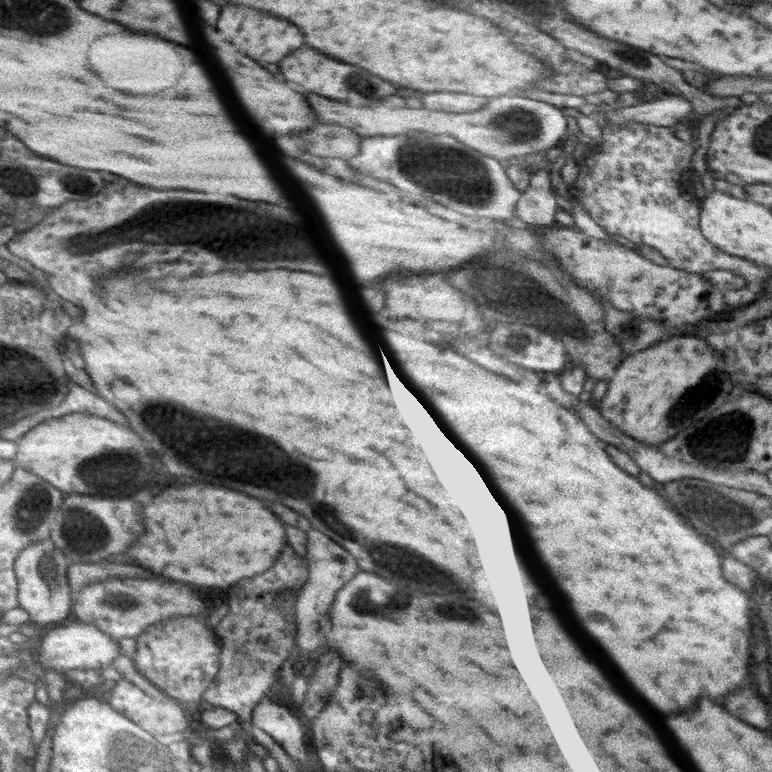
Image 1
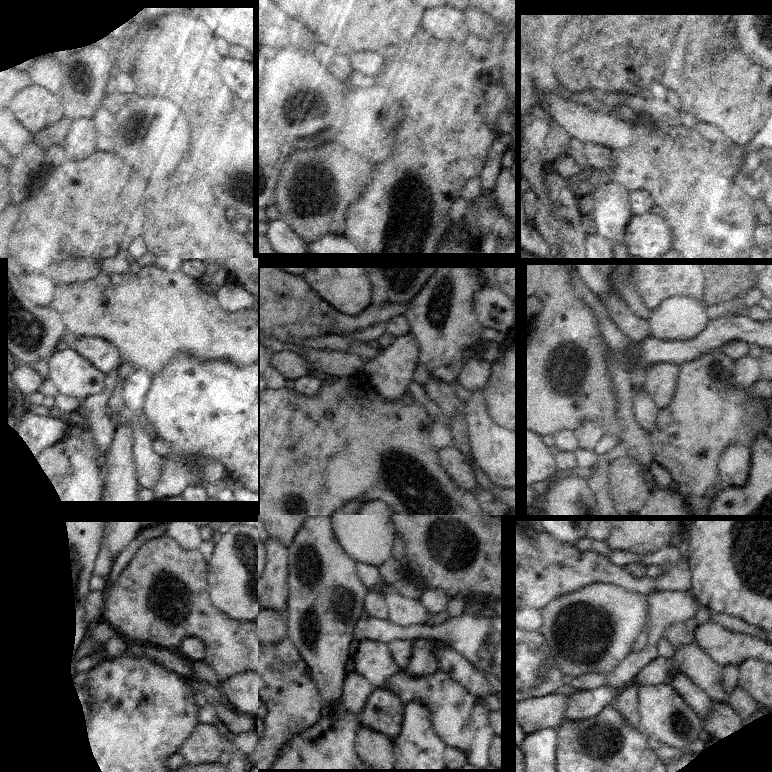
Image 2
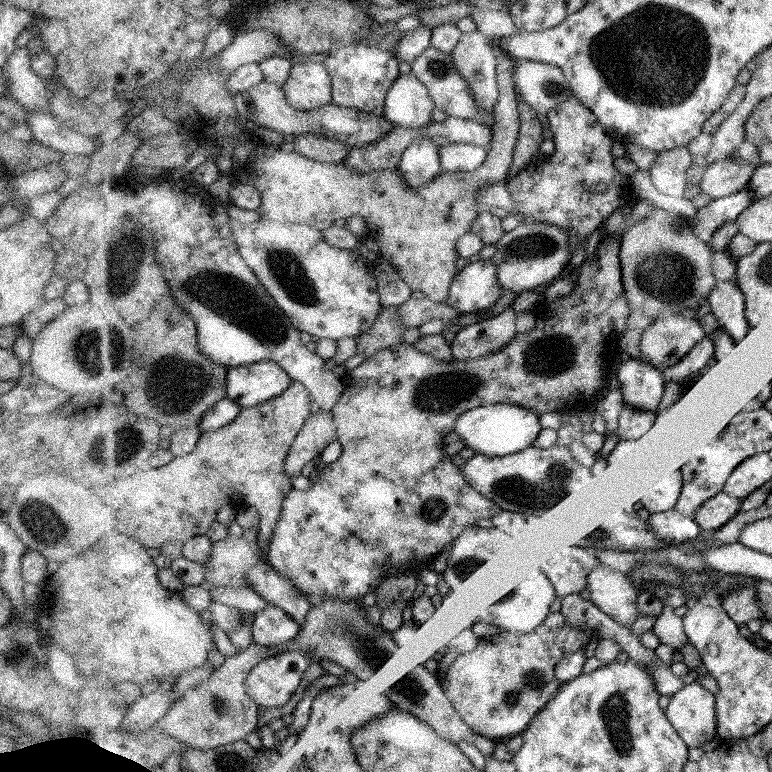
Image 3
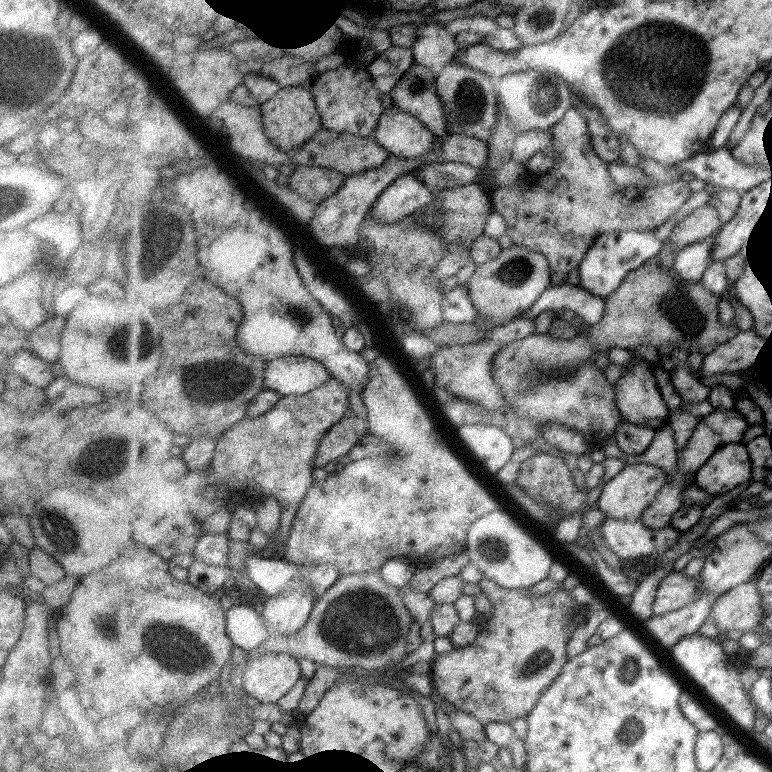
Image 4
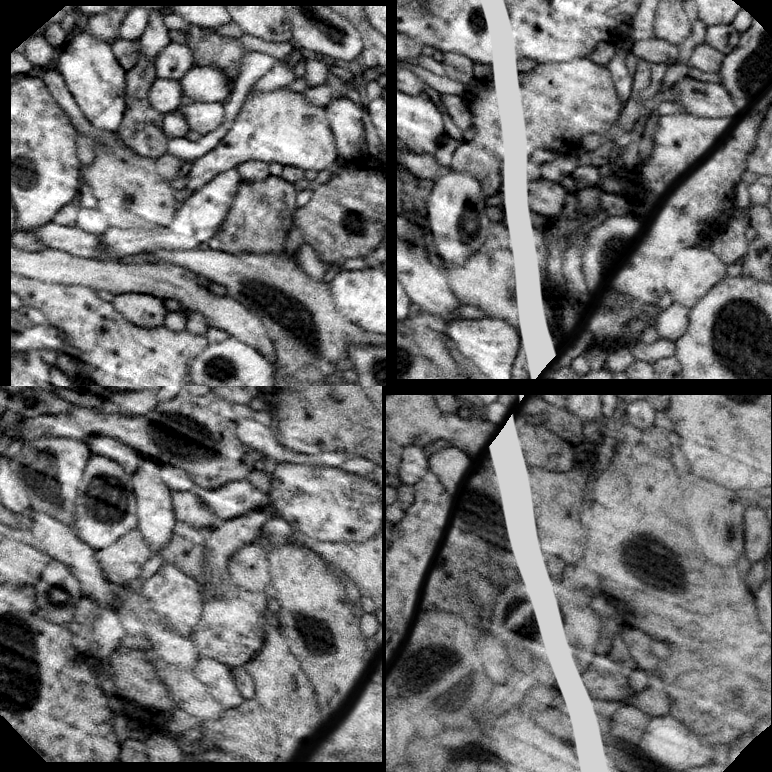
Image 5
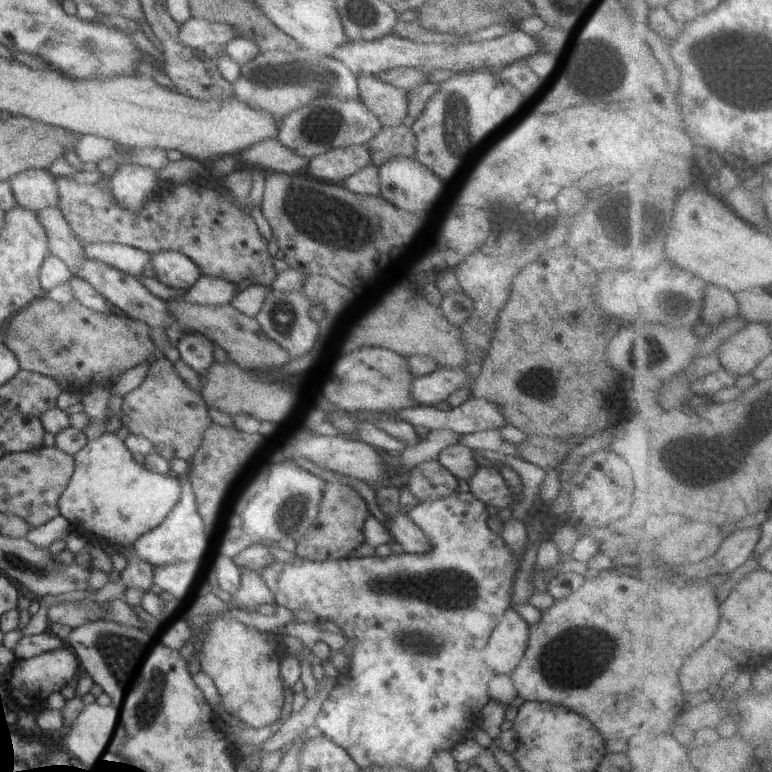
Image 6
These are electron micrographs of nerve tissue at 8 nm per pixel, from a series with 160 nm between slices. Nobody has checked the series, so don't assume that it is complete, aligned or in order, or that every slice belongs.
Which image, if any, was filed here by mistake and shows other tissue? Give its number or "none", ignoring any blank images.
1

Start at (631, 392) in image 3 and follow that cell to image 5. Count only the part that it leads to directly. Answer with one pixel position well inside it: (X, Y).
(198, 217)

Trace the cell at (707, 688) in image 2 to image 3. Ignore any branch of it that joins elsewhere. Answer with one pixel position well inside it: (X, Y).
(729, 177)

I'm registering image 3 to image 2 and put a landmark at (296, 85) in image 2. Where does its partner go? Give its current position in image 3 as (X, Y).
(62, 361)

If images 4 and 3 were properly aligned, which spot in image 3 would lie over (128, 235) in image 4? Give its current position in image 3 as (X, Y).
(98, 235)

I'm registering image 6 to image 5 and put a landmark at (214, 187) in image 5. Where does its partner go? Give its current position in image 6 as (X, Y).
(125, 399)

